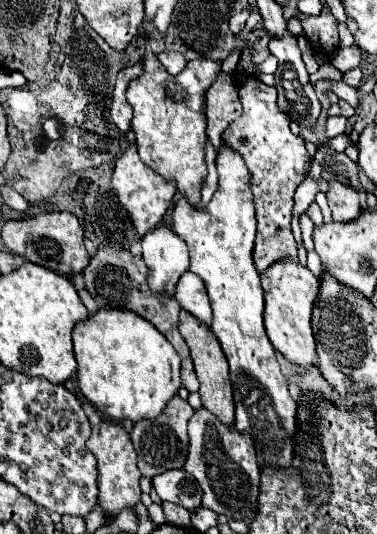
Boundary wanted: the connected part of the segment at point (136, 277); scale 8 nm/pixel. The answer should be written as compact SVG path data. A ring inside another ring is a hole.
M102 246L98 248L96 256L90 260L90 264L86 266L86 270L82 272L84 278L84 286L90 292L90 296L96 300L96 304L100 308L124 308L124 310L132 310L136 314L140 314L142 318L150 320L166 338L168 342L172 342L172 346L176 348L176 352L182 358L182 386L188 392L196 392L198 390L198 378L196 372L192 368L192 358L188 352L188 346L184 342L184 338L178 332L178 312L180 312L180 304L174 298L166 298L166 296L154 296L148 290L146 284L146 268L141 256L134 256L124 248L110 248L110 246Z

